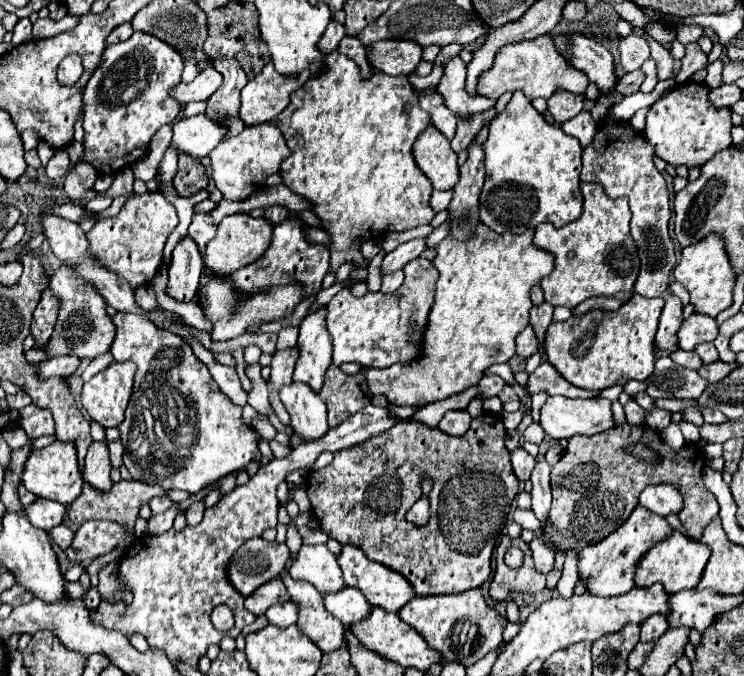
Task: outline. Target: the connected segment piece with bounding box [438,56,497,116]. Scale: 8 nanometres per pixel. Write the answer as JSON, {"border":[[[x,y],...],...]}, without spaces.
{"border":[[[454,56],[446,62],[444,76],[438,84],[438,92],[446,98],[446,106],[456,112],[456,116],[464,114],[476,114],[494,107],[496,99],[482,98],[482,96],[468,96],[464,90],[464,78],[466,78],[466,64]]]}

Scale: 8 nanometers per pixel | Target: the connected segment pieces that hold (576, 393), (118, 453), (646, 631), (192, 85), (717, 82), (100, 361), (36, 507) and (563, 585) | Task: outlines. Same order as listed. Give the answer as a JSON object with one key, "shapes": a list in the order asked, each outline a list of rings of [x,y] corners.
{"shapes":[[[[542,362],[542,364],[530,374],[528,390],[530,390],[530,394],[544,390],[544,392],[548,392],[550,396],[560,394],[560,396],[566,396],[566,398],[594,398],[594,396],[596,396],[596,392],[580,390],[580,388],[568,384],[568,380],[564,380],[564,378],[556,372],[556,368],[552,368],[548,362]]],[[[114,440],[114,442],[108,442],[108,448],[110,448],[110,460],[112,460],[112,466],[120,466],[122,464],[122,452],[124,452],[124,448],[122,448],[122,444],[120,444],[120,440]]],[[[650,616],[648,620],[644,620],[644,624],[640,624],[642,628],[642,642],[650,642],[650,640],[658,640],[666,630],[668,630],[668,622],[666,616]]],[[[208,66],[204,72],[200,72],[196,76],[196,80],[192,80],[188,84],[180,82],[178,86],[174,86],[170,96],[184,106],[194,100],[208,100],[220,88],[220,84],[222,84],[220,72],[216,72],[212,66]]],[[[717,59],[708,66],[705,84],[711,89],[717,88],[718,86],[721,86],[723,84],[722,71],[724,65],[725,64],[720,59]]],[[[108,352],[108,354],[102,354],[102,356],[98,356],[98,358],[94,358],[94,360],[88,364],[88,368],[82,372],[82,380],[84,380],[84,382],[88,382],[96,372],[104,370],[112,360],[114,360],[114,358],[110,356],[110,352]]],[[[36,498],[32,504],[24,506],[24,514],[32,526],[38,524],[36,528],[42,528],[48,532],[62,522],[62,516],[66,514],[66,506],[56,504],[54,500]]],[[[566,552],[566,562],[564,562],[564,570],[562,570],[562,578],[556,586],[558,594],[564,598],[572,598],[574,596],[574,586],[578,582],[578,568],[576,568],[576,552]]]]}

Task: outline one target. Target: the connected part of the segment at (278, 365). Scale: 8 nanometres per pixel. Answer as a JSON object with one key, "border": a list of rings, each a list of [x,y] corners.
{"border":[[[288,348],[272,356],[272,364],[270,364],[272,372],[268,378],[270,392],[280,392],[280,388],[284,388],[286,384],[292,384],[292,372],[294,372],[296,358],[298,358],[296,348]]]}

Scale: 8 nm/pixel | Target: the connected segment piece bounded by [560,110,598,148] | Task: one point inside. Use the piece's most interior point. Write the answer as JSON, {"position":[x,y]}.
{"position":[582,126]}

